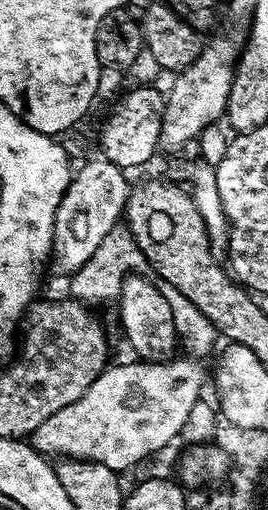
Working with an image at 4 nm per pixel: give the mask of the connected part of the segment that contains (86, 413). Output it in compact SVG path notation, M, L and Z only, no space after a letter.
M178 359L111 363L82 398L40 424L32 435L34 449L47 458L91 460L122 474L125 468L177 441L192 406L200 402L203 366L197 359Z

